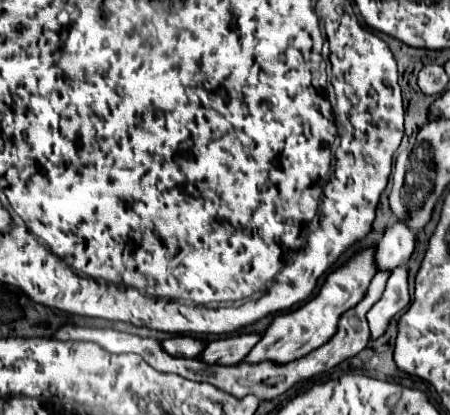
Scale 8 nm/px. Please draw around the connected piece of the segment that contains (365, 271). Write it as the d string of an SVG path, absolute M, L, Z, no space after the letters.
M365 249L365 251L357 253L349 263L345 263L343 267L339 267L327 275L323 287L311 301L307 301L307 305L297 307L295 311L277 315L271 321L271 325L267 327L267 331L261 335L261 341L249 351L249 355L241 363L255 365L261 361L273 361L273 363L283 365L283 363L297 361L297 359L305 357L307 353L315 351L317 347L321 347L323 343L327 343L337 331L339 317L347 309L355 307L355 303L361 301L361 297L365 295L369 281L375 275L373 255L375 255L375 249Z

